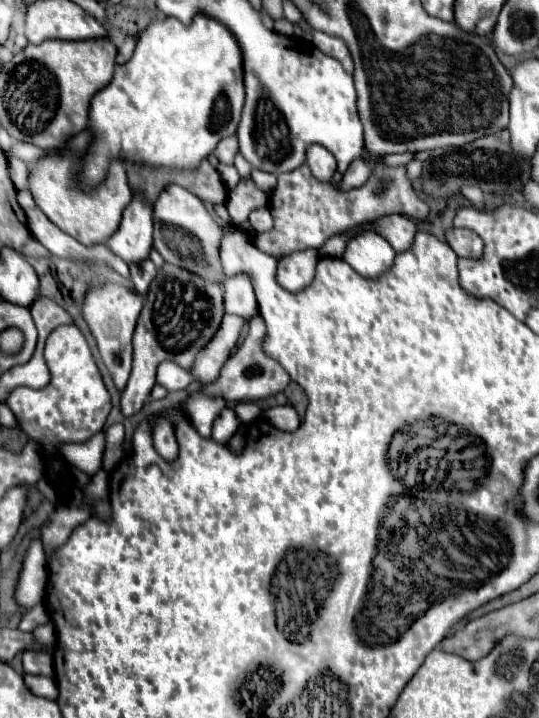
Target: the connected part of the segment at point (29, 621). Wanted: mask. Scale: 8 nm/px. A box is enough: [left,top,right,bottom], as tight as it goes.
[18,604,48,633]

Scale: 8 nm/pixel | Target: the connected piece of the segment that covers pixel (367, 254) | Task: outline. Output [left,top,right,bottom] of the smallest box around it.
[344,233,394,277]

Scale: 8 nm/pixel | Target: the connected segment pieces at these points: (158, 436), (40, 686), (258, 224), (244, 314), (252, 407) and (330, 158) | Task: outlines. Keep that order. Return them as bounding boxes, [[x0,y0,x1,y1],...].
[[154,419,178,461],[24,675,58,699],[250,207,272,231],[224,275,258,321],[234,403,262,423],[306,145,336,183]]

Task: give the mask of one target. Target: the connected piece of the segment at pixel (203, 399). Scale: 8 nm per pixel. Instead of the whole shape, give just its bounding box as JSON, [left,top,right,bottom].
[186,391,226,437]

